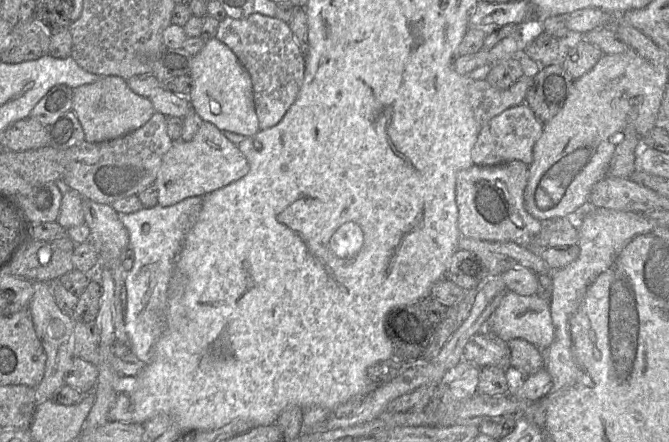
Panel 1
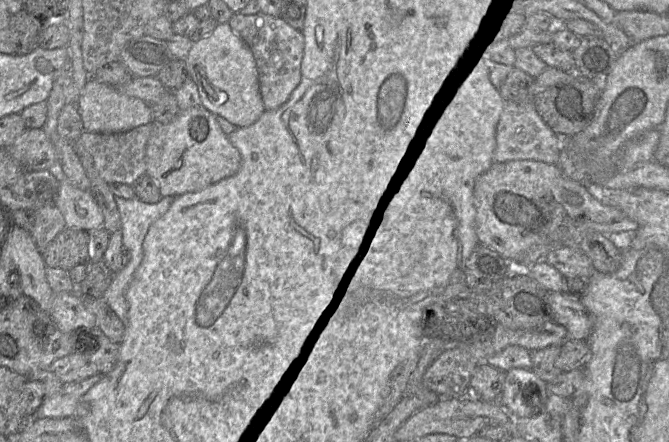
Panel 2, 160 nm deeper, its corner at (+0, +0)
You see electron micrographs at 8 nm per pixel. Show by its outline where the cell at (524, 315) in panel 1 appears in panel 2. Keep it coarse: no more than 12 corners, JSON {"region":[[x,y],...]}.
{"region":[[549,292],[551,319],[587,340],[593,321],[580,295]]}

